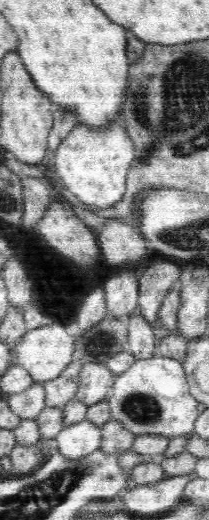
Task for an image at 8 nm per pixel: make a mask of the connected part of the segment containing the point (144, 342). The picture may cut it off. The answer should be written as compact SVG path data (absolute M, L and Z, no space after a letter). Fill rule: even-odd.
M136 308L128 317L127 349L136 359L148 359L155 356L156 339L150 322L142 316L140 308Z

